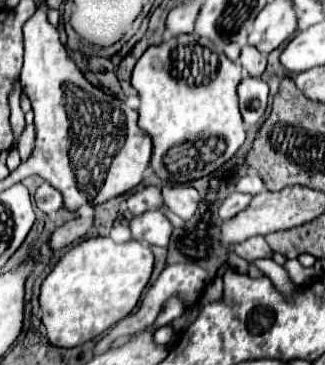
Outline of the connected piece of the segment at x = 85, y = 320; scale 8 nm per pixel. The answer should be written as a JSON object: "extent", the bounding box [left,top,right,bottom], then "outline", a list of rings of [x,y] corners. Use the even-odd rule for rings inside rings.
{"extent":[39,237,155,347],"outline":[[[93,237],[69,249],[41,285],[39,303],[41,303],[41,321],[45,325],[47,339],[57,347],[77,347],[111,329],[117,321],[127,317],[137,307],[141,293],[147,287],[149,277],[153,273],[153,265],[155,259],[151,249],[137,241],[115,243],[109,237]]]}

